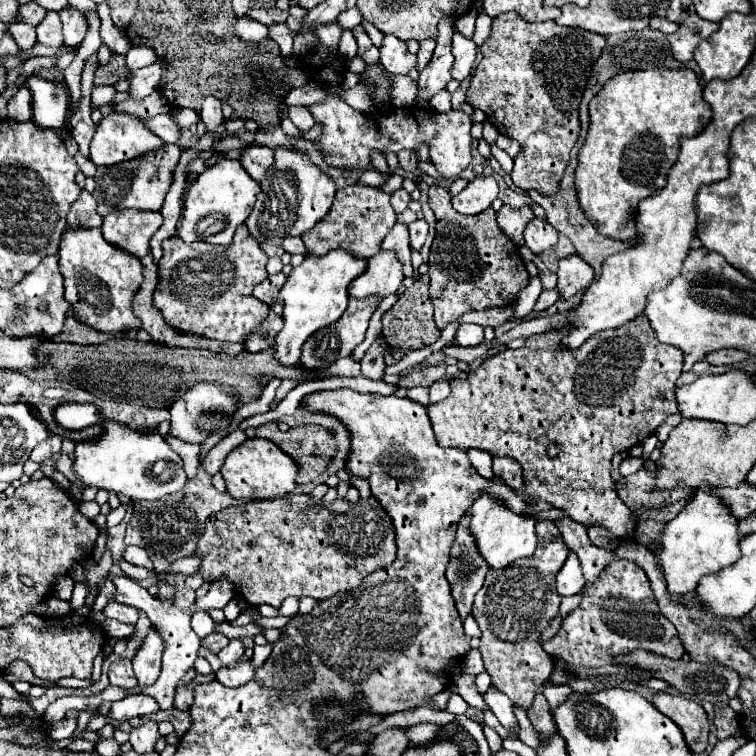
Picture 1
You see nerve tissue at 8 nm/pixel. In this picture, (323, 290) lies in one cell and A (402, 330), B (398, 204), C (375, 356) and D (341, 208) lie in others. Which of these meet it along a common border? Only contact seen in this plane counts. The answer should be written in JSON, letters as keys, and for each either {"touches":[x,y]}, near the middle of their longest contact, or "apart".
{"A":"apart","B":"apart","C":"apart","D":{"touches":[337,248]}}

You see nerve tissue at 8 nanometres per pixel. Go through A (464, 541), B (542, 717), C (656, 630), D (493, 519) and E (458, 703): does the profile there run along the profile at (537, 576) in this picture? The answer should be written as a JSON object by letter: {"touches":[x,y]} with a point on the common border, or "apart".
{"A":{"touches":[478,590]},"B":{"touches":[531,702]},"C":{"touches":[546,651]},"D":{"touches":[522,557]},"E":"apart"}

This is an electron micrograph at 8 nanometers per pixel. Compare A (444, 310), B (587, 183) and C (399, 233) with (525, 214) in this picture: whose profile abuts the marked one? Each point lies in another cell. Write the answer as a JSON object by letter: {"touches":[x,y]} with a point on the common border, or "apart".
{"A":{"touches":[504,232]},"B":"apart","C":"apart"}

